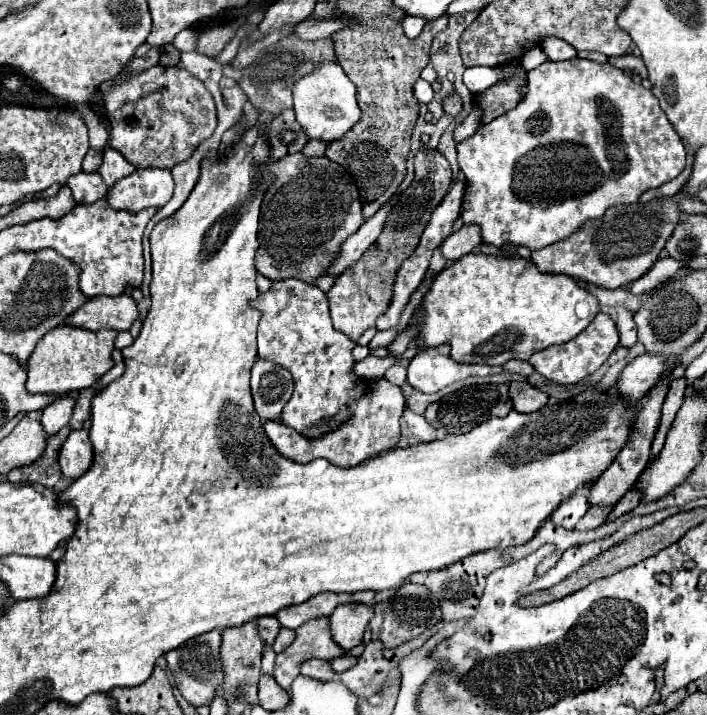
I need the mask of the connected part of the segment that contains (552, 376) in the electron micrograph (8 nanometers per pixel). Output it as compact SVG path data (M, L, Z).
M598 313L594 317L594 321L580 335L576 335L576 339L572 339L564 345L556 345L556 347L548 347L544 351L538 351L528 361L546 379L556 381L560 385L572 385L572 383L578 383L584 377L592 375L610 357L610 353L614 351L616 345L618 345L618 329L616 329L614 321L608 315Z

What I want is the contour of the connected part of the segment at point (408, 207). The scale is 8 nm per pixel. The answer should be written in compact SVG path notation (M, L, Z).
M424 147L414 157L414 165L416 165L416 177L410 183L410 187L402 193L400 201L394 205L382 235L354 265L350 265L342 275L336 277L332 289L328 291L330 315L334 321L334 327L340 333L348 335L352 341L358 341L366 329L374 327L374 321L378 319L378 315L386 311L390 303L392 283L394 283L400 263L408 255L412 255L430 219L430 213L440 205L440 201L450 189L452 169L438 151Z

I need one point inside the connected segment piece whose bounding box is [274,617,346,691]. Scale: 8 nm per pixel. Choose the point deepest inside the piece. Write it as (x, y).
(313, 639)

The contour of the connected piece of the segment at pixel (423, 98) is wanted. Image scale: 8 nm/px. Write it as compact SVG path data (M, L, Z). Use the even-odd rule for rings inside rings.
M418 79L418 81L414 83L414 95L416 95L416 99L418 99L420 103L430 103L434 91L432 91L430 83L426 83L424 79Z

